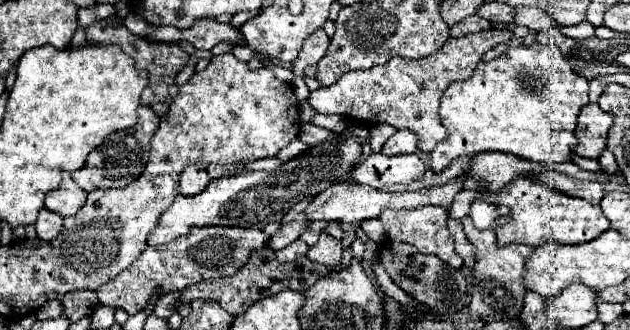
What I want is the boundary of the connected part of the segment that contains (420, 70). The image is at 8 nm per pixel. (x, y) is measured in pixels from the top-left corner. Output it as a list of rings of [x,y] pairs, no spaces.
[[[489,28],[463,38],[449,38],[439,52],[419,60],[393,58],[383,66],[345,72],[333,86],[311,92],[307,102],[321,114],[339,114],[363,126],[385,122],[395,128],[409,128],[419,138],[419,150],[431,152],[437,142],[447,136],[447,130],[439,120],[441,94],[449,88],[449,84],[471,78],[481,56],[489,48],[507,44],[511,38],[513,32],[501,28]]]

